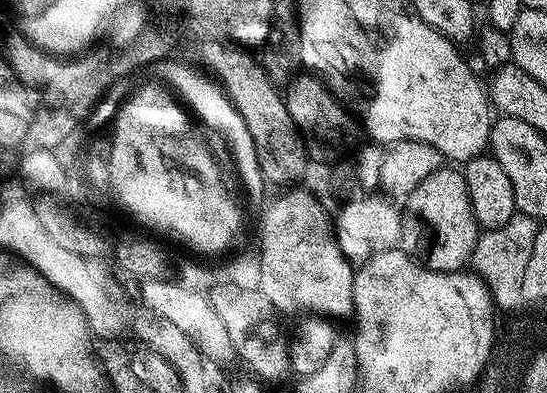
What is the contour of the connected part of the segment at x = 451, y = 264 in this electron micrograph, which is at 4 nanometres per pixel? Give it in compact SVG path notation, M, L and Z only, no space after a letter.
M442 168L431 172L415 192L404 199L405 231L399 238L400 249L406 252L416 251L417 241L425 241L423 262L428 269L439 272L461 272L470 265L473 249L479 237L479 227L475 212L471 208L471 196L467 196L467 184L464 173L457 168Z

